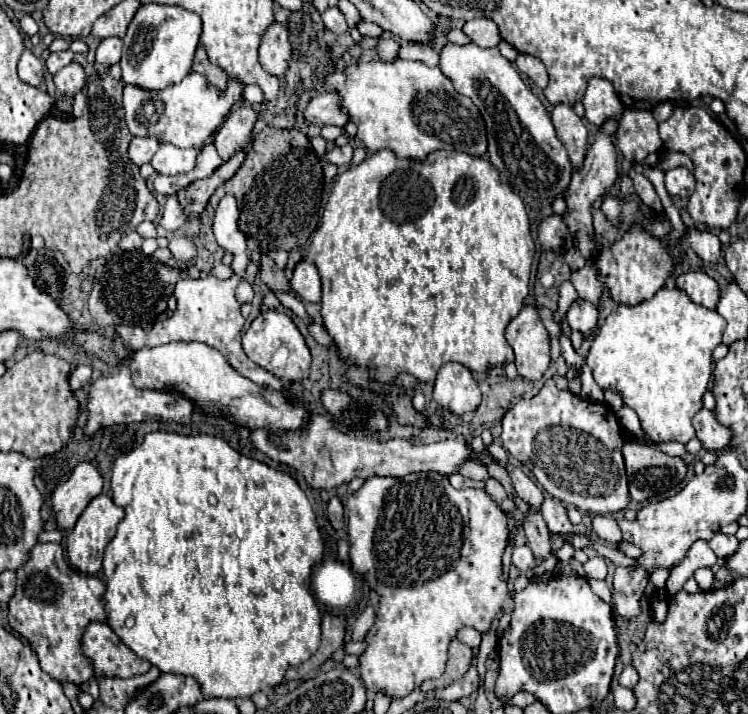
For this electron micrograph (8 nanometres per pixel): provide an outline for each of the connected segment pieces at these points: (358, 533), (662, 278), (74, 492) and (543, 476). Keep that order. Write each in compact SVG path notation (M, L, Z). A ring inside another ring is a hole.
M414 472L402 478L382 478L372 476L368 478L360 490L348 496L346 502L346 516L348 516L348 540L350 540L350 562L352 570L362 574L366 584L380 596L374 626L366 634L366 650L360 656L360 676L368 690L372 692L388 692L392 698L402 698L418 688L426 678L440 678L444 674L446 658L448 658L448 644L456 638L456 632L464 626L476 628L478 632L488 632L494 618L500 618L506 612L514 610L514 600L508 592L508 584L502 576L502 554L508 544L508 516L496 506L496 502L484 492L476 488L456 490L450 486L448 478L438 472Z
M630 228L618 242L610 246L610 250L598 256L598 270L604 274L604 286L612 292L616 302L622 304L638 304L642 300L652 298L668 280L668 274L674 266L672 256L664 248L664 244L640 228Z
M82 462L72 476L54 488L50 506L60 530L72 530L82 510L102 492L102 476L92 462Z
M552 378L544 382L542 390L534 398L520 400L512 410L506 412L502 420L502 442L510 456L516 458L524 470L534 474L536 482L542 484L546 492L566 504L574 504L578 510L592 514L616 514L630 502L622 458L624 438L616 414L600 402L590 402L568 390L558 390Z

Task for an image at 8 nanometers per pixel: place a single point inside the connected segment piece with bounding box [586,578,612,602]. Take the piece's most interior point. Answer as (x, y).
(599, 587)

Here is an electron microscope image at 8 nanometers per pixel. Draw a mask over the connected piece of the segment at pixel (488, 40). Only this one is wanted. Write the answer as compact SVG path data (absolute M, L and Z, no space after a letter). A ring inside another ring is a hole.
M474 18L468 20L462 30L470 36L470 40L482 48L490 48L490 46L498 46L500 42L500 34L496 24L490 18Z

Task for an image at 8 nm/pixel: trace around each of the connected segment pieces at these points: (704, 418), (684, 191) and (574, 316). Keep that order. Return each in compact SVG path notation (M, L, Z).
M702 408L694 414L692 418L692 424L694 424L694 430L696 430L696 436L698 440L702 442L702 448L704 450L722 450L728 446L730 438L732 438L732 432L728 428L724 428L716 418L714 418L714 412Z
M672 168L666 172L666 190L670 196L686 200L694 192L694 174L688 168Z
M580 300L578 304L574 304L568 312L568 324L572 330L578 330L582 334L590 332L592 328L596 328L598 324L598 310L594 304L586 302L586 300Z

